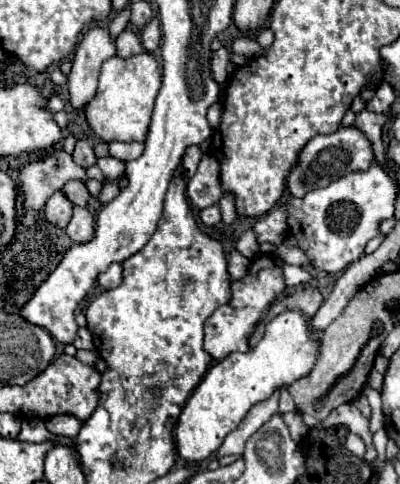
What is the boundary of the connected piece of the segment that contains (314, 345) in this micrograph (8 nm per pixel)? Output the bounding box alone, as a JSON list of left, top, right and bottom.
[176,309,324,463]

